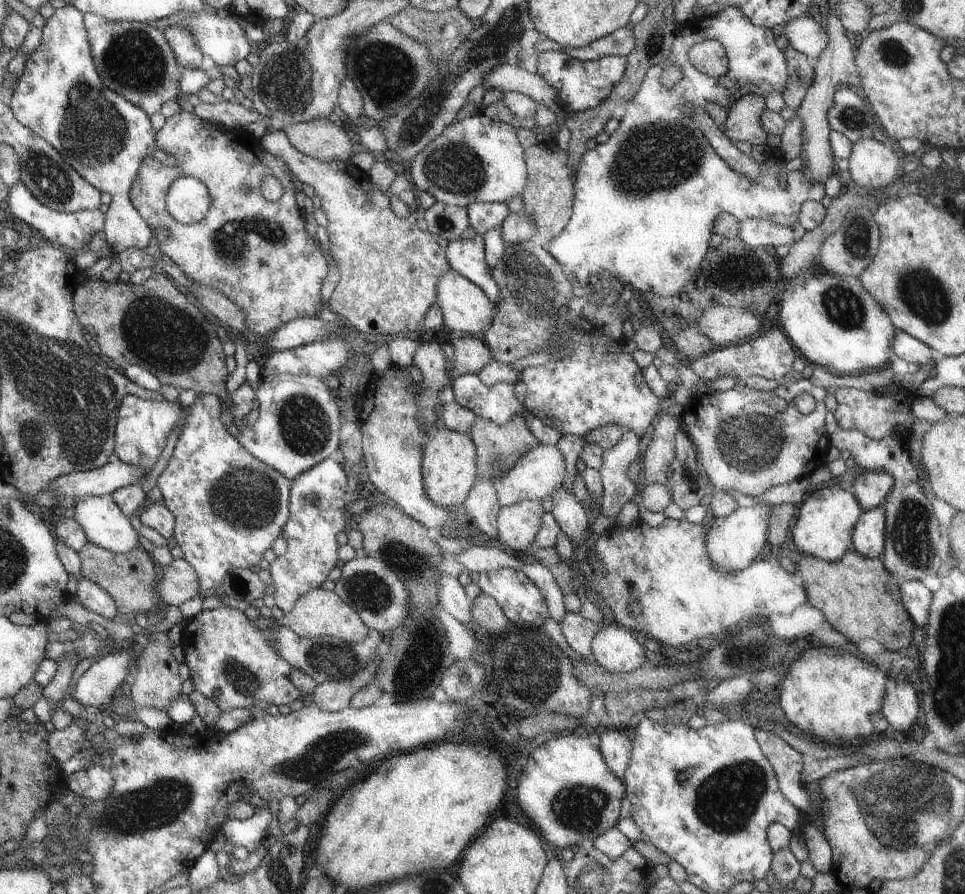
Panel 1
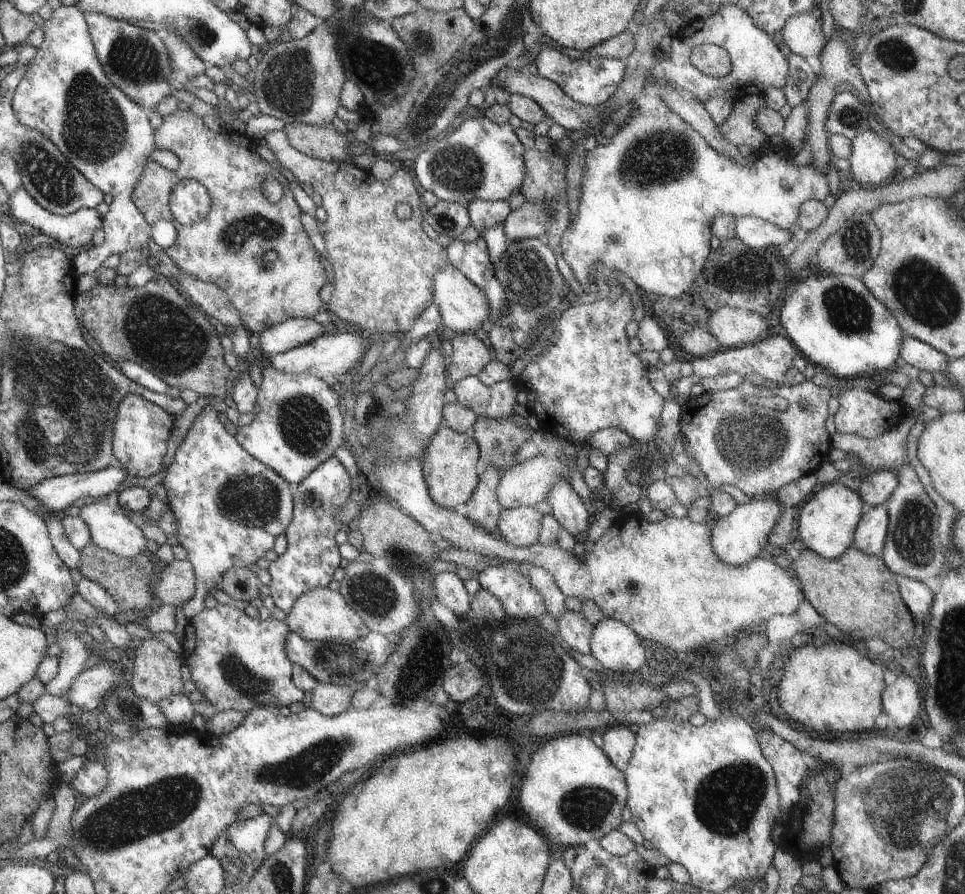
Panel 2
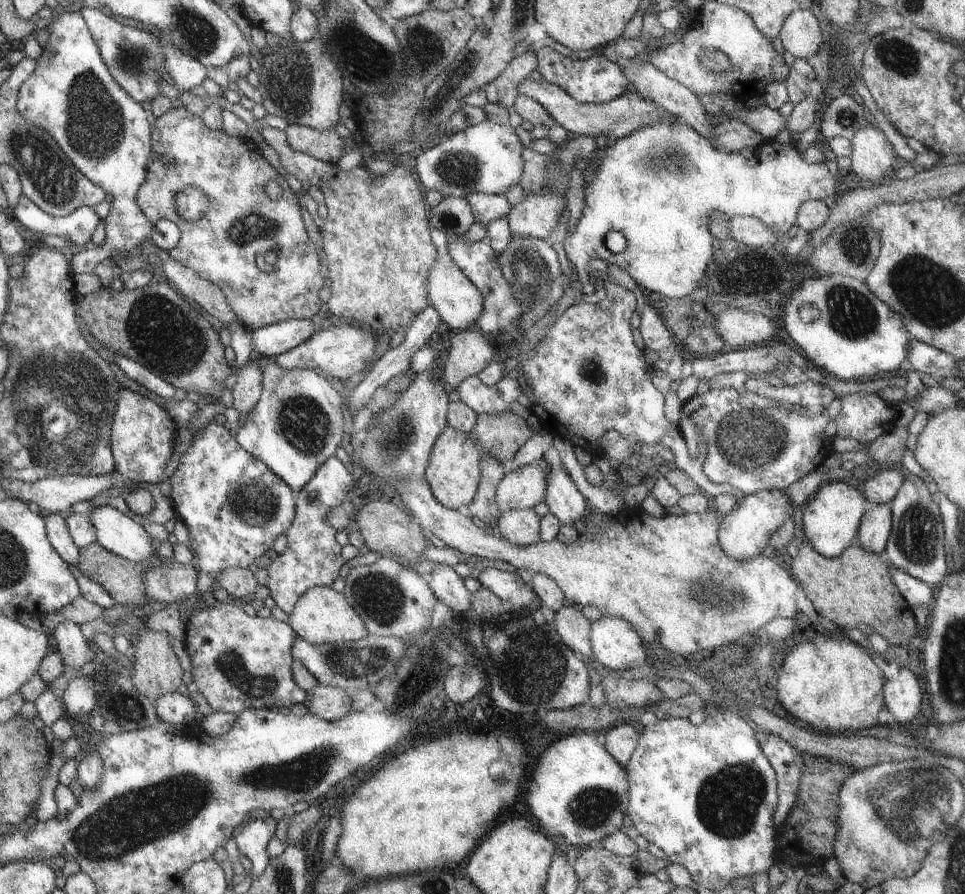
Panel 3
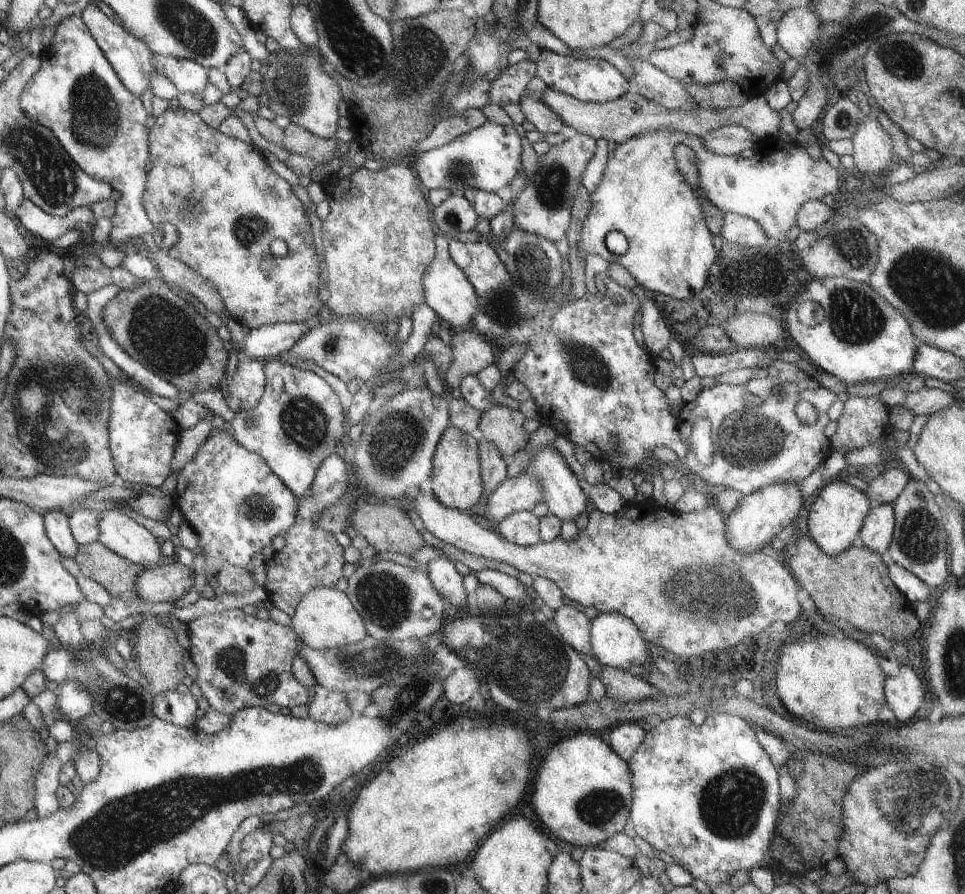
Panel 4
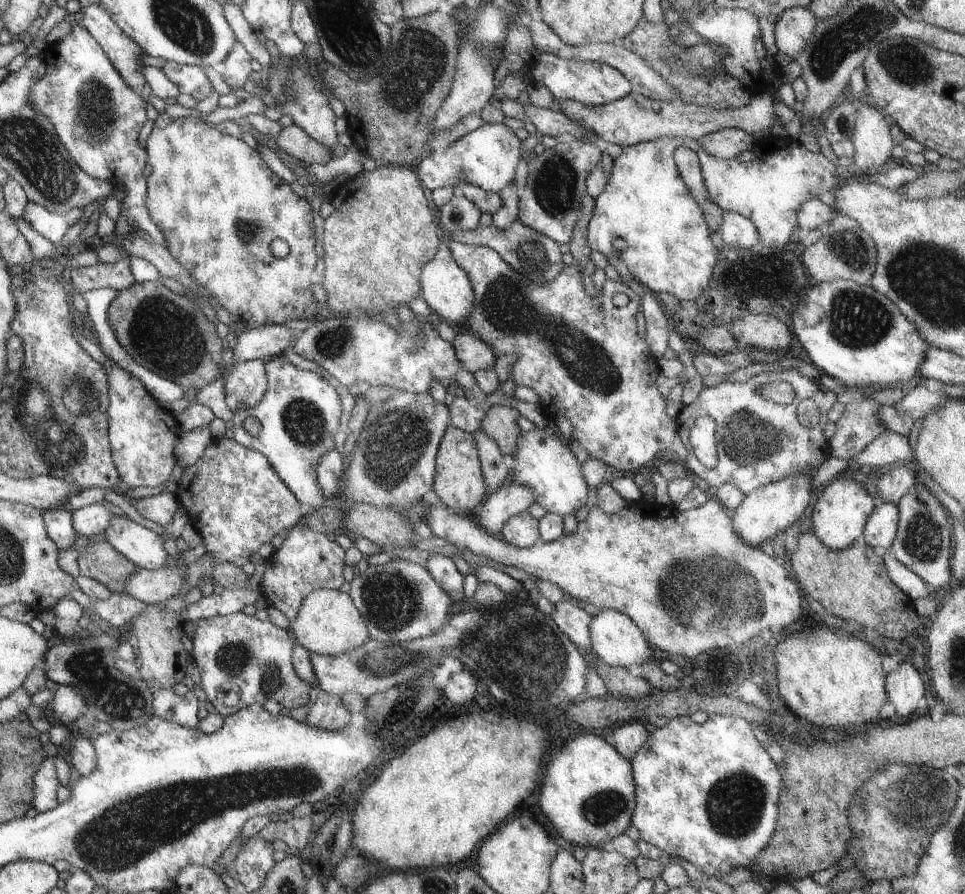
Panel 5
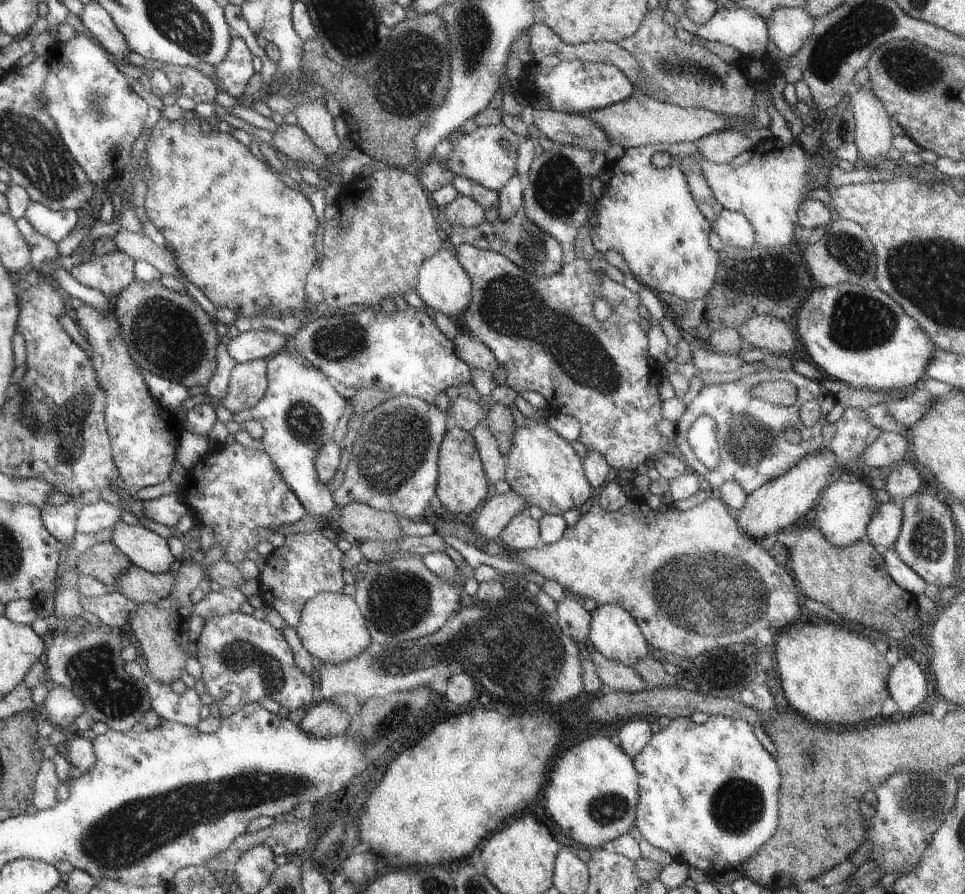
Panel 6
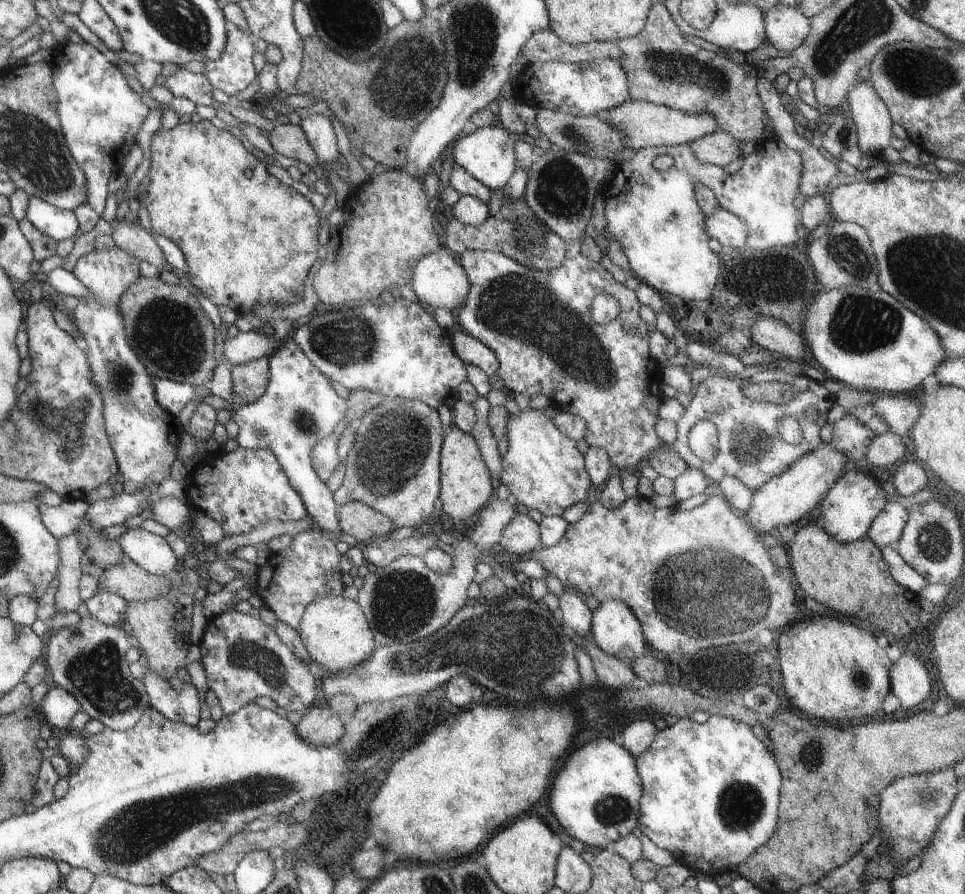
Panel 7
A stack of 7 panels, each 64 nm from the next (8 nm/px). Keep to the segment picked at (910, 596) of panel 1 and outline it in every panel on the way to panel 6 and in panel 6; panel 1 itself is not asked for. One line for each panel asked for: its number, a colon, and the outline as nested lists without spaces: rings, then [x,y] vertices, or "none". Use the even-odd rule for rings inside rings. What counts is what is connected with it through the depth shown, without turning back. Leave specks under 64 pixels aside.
2: [[[895,576],[895,582],[897,582],[897,590],[901,594],[901,600],[907,606],[907,610],[911,612],[913,620],[917,620],[917,622],[927,620],[929,606],[933,602],[931,590],[923,582],[903,578],[903,576]]]
3: [[[889,566],[889,574],[891,574],[893,584],[901,592],[901,596],[905,598],[905,602],[911,606],[911,610],[921,608],[921,606],[931,606],[933,596],[935,596],[935,588],[931,588],[929,584],[897,570],[895,566]]]
4: [[[883,552],[881,558],[883,558],[885,568],[889,570],[891,582],[897,586],[899,592],[903,592],[903,596],[905,596],[911,604],[929,602],[933,590],[931,590],[923,580],[919,580],[915,574],[911,574],[909,570],[905,570],[905,568],[901,568],[897,562],[893,562],[893,560],[889,558],[889,552]]]
5: [[[887,550],[887,552],[881,552],[881,558],[883,558],[883,564],[885,564],[885,570],[887,570],[887,578],[899,588],[903,590],[911,600],[915,598],[925,598],[931,594],[931,588],[919,578],[915,576],[907,566],[903,566],[901,562],[895,560],[895,556]]]
6: [[[893,548],[881,550],[881,556],[883,556],[883,562],[885,562],[885,566],[887,566],[887,574],[891,576],[891,580],[893,580],[897,586],[903,588],[903,590],[907,590],[907,592],[911,592],[911,594],[917,596],[917,598],[923,598],[923,592],[927,590],[927,582],[925,582],[923,578],[919,578],[919,576],[897,556],[897,552],[895,552]]]

